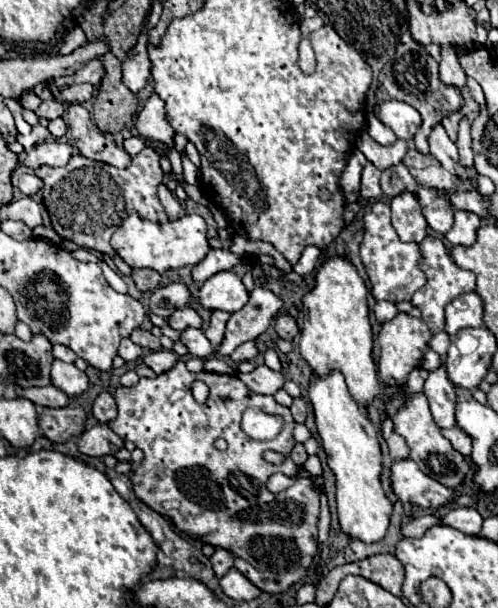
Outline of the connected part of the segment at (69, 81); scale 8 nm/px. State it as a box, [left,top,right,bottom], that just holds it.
[51,59,103,89]

